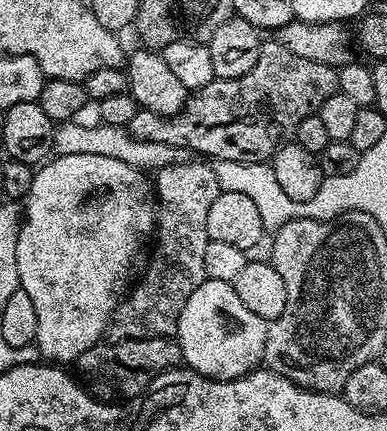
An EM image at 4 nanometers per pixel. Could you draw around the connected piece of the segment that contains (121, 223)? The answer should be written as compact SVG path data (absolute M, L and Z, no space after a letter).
M56 155L33 172L30 191L22 205L16 262L20 288L30 295L38 314L35 348L40 349L45 362L75 363L82 351L101 344L107 334L114 311L133 280L132 268L156 231L154 185L144 177L147 176L129 163L101 155Z

